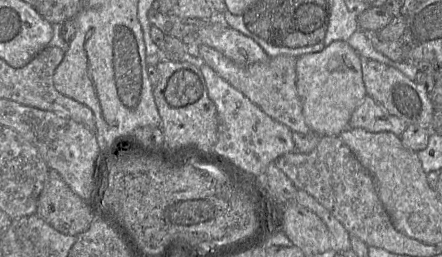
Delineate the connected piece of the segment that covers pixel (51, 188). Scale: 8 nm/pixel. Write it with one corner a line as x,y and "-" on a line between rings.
51,169
35,214
60,233
73,236
88,229
94,220
85,200
71,190
57,171

